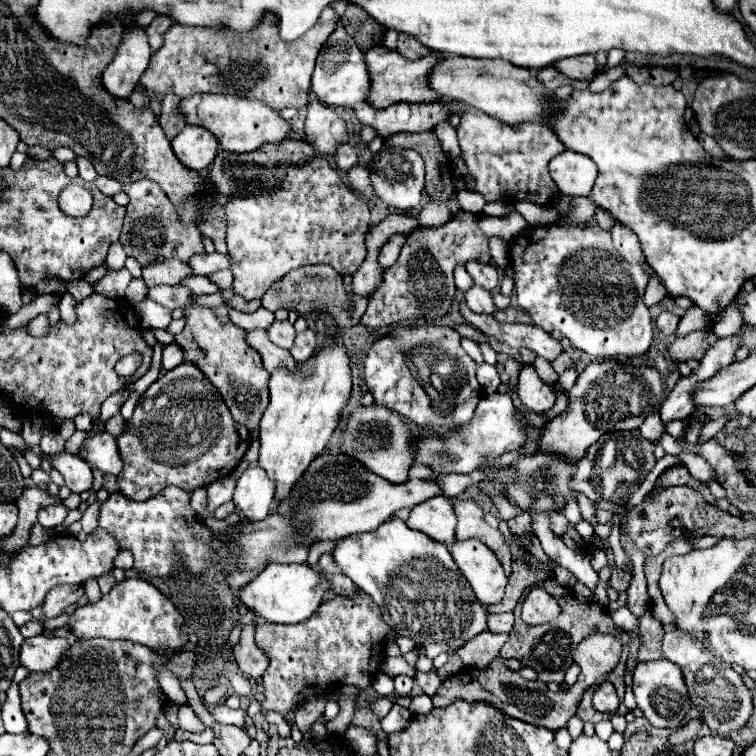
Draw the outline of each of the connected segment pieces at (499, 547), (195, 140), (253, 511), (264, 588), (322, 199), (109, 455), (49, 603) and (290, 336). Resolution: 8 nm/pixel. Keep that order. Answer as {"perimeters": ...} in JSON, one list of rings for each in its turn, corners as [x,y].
{"perimeters":[[[[452,498],[454,504],[454,512],[458,518],[458,526],[456,526],[456,540],[466,540],[466,538],[478,538],[480,542],[484,542],[500,560],[506,576],[512,574],[512,554],[510,554],[510,546],[504,540],[502,532],[496,528],[490,528],[484,520],[482,508],[474,502],[474,500],[460,500],[460,498]]],[[[186,126],[172,140],[172,150],[184,166],[188,166],[190,170],[198,174],[204,174],[216,156],[218,144],[216,144],[216,138],[208,130]]],[[[250,466],[236,484],[234,504],[248,520],[264,520],[270,512],[276,484],[260,466]]],[[[268,564],[260,576],[256,576],[240,590],[240,602],[242,606],[252,608],[254,614],[262,616],[266,622],[298,624],[316,612],[316,608],[322,604],[324,594],[330,590],[330,580],[326,580],[308,564]]],[[[322,156],[308,164],[288,166],[272,192],[256,196],[230,196],[226,206],[226,246],[232,260],[234,292],[244,300],[262,298],[264,292],[290,270],[308,264],[328,264],[338,274],[354,274],[366,258],[366,232],[370,208],[340,178]]],[[[96,432],[92,438],[84,440],[84,444],[78,450],[78,456],[90,466],[100,470],[102,474],[120,474],[120,454],[116,448],[116,438],[108,432]]],[[[56,586],[52,588],[46,598],[44,598],[44,604],[42,604],[42,610],[44,610],[44,620],[50,620],[50,618],[56,618],[58,614],[62,614],[68,606],[76,604],[78,598],[84,594],[84,588],[82,586]]],[[[274,320],[272,326],[268,328],[268,338],[270,338],[270,342],[274,342],[276,346],[290,350],[290,348],[292,348],[292,340],[296,338],[296,332],[294,332],[294,326],[292,326],[288,320],[284,320],[284,322]]]]}

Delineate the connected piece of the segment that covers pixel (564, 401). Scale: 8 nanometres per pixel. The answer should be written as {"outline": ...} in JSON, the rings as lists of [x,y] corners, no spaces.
{"outline":[[[556,390],[556,404],[554,404],[554,406],[552,406],[548,412],[544,412],[544,418],[548,418],[548,420],[556,418],[558,414],[562,414],[562,412],[566,410],[568,402],[570,402],[568,394],[566,394],[566,392],[562,392],[562,390]]]}

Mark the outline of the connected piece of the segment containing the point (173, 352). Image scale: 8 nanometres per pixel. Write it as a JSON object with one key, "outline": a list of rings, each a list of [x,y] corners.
{"outline":[[[172,342],[172,344],[164,346],[164,350],[162,350],[162,372],[168,372],[168,370],[176,368],[178,364],[182,364],[182,352]]]}

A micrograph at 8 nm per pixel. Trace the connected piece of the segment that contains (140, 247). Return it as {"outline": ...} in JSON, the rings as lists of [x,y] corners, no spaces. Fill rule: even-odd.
{"outline":[[[138,180],[124,188],[130,202],[126,204],[126,216],[124,226],[120,234],[120,242],[124,244],[124,250],[128,256],[136,258],[140,266],[150,264],[152,260],[160,258],[178,258],[182,262],[188,262],[188,256],[194,256],[196,252],[204,252],[202,246],[202,234],[198,226],[182,224],[176,214],[170,214],[170,200],[166,192],[156,186],[152,180]]]}

